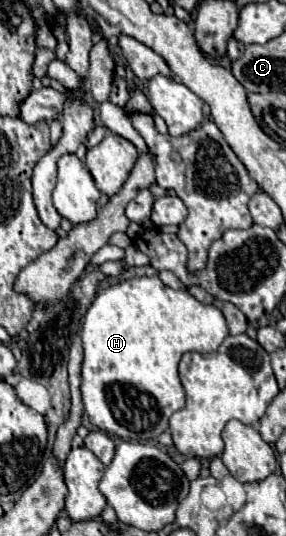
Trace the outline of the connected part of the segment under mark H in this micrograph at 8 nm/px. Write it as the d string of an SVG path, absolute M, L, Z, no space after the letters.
M135 277L121 283L109 285L99 291L93 305L89 307L81 341L85 349L83 357L83 403L91 425L113 433L129 441L155 441L163 431L167 431L169 417L183 409L185 391L177 375L177 363L183 353L199 351L211 353L229 335L223 313L213 305L199 303L187 291L175 291L155 277Z

